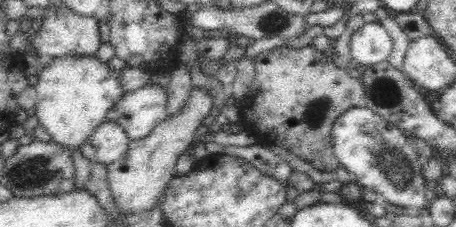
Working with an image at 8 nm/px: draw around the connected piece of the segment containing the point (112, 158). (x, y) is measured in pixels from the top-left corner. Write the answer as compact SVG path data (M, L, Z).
M110 120L104 121L96 128L91 135L90 143L98 161L105 165L120 160L129 147L126 131L117 122Z

